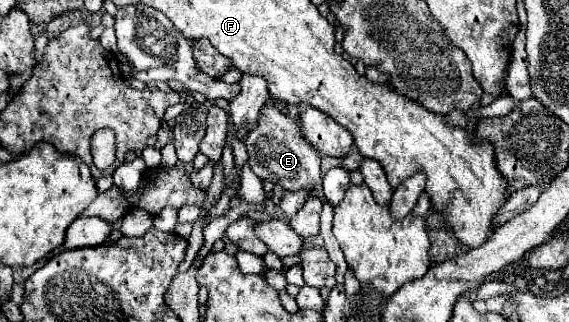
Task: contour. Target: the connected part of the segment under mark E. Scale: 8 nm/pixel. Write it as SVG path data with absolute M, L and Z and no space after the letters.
M267 97L267 101L263 103L257 127L247 134L245 145L249 153L249 167L259 179L269 179L273 183L279 183L287 191L311 185L315 189L313 195L317 195L321 183L321 167L319 167L321 155L303 139L299 125L277 109L275 99Z

